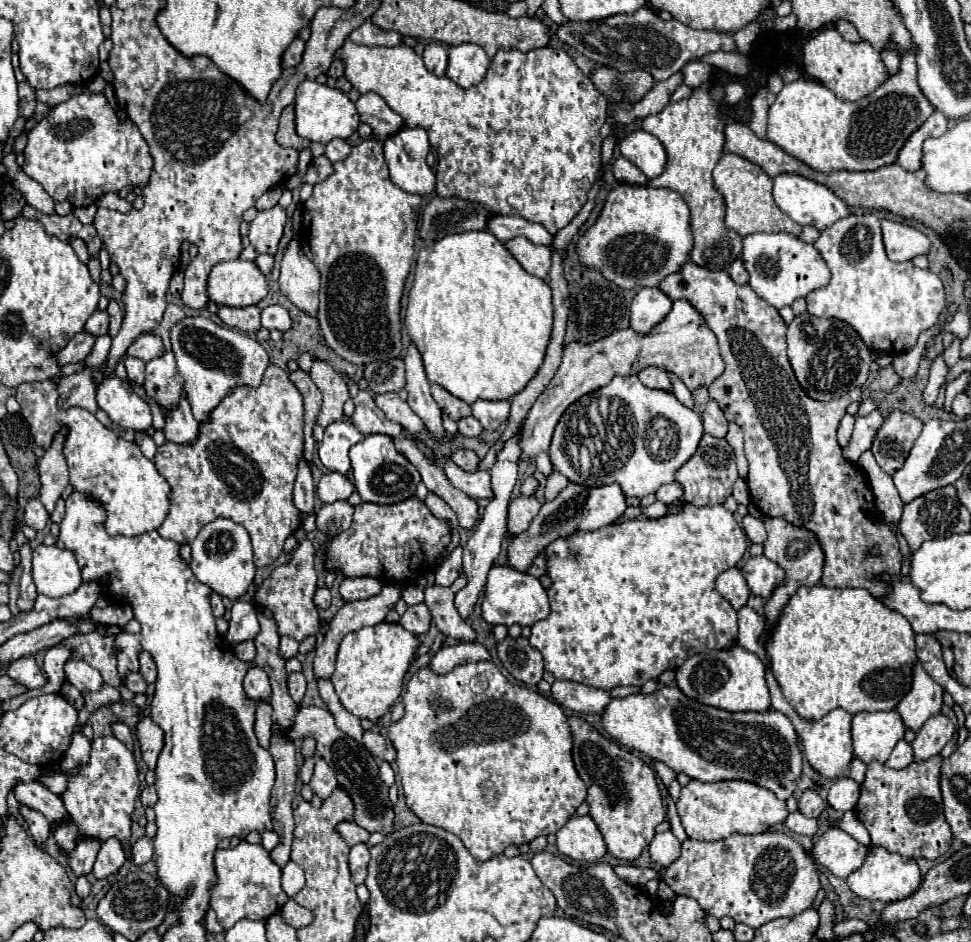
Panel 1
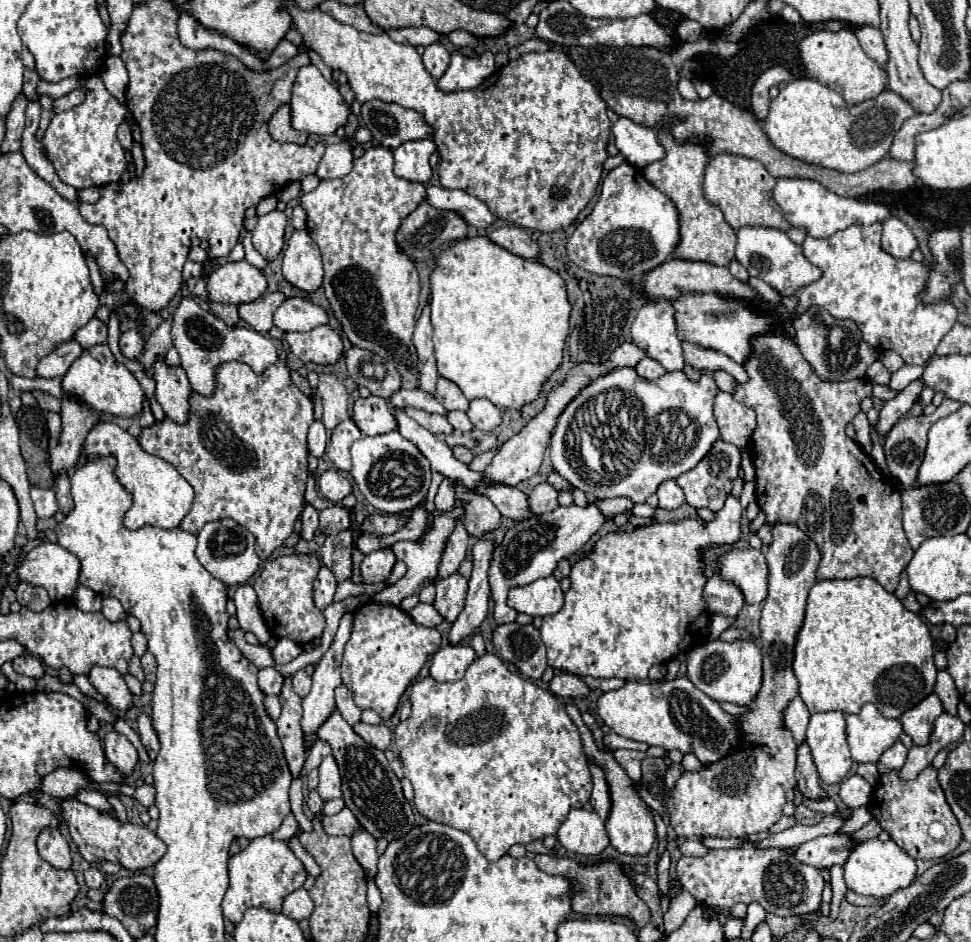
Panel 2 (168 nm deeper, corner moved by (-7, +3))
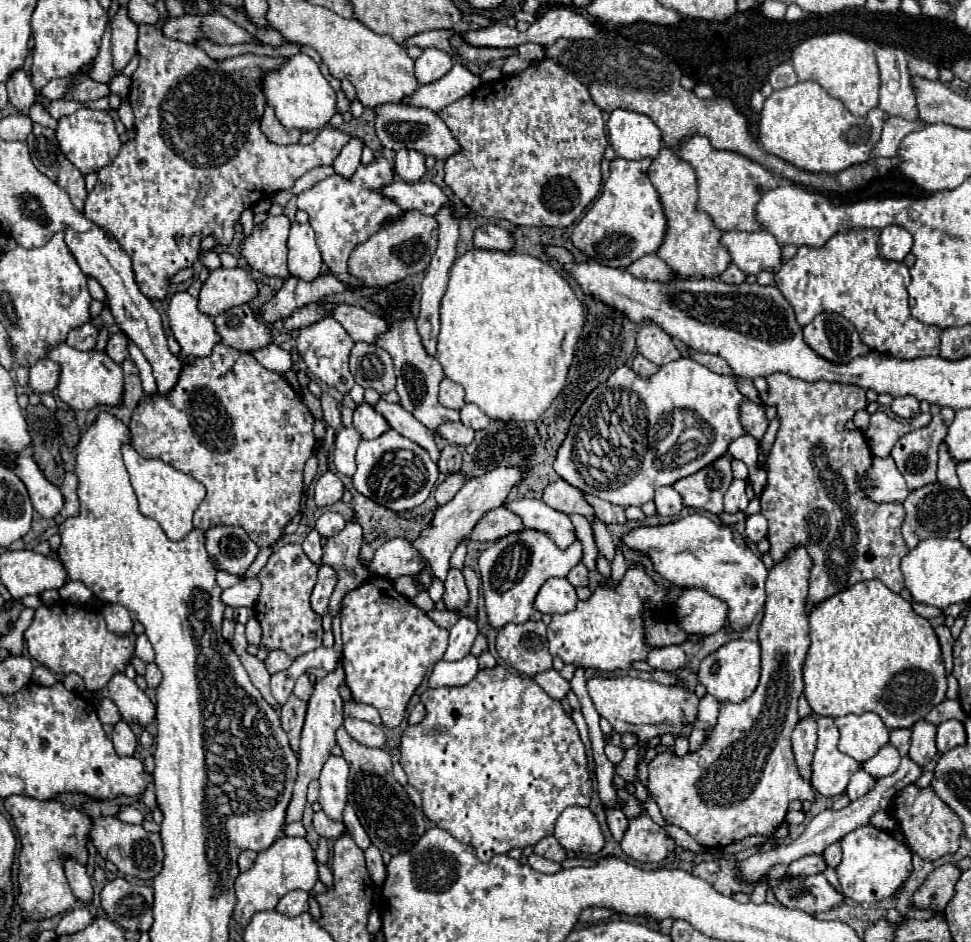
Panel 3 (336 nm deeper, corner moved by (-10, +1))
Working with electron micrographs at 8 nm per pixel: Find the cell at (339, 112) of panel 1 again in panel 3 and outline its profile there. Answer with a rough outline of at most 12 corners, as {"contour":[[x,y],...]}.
{"contour":[[304,53],[268,73],[262,91],[280,123],[324,129],[336,91]]}

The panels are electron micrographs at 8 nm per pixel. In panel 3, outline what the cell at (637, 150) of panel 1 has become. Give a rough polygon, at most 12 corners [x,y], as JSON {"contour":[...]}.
{"contour":[[612,111],[608,137],[616,157],[656,159],[658,127],[646,115]]}

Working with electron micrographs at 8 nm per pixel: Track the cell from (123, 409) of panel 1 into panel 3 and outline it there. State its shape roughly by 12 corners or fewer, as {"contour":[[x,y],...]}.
{"contour":[[52,347],[74,411],[122,405],[124,373],[104,351]]}

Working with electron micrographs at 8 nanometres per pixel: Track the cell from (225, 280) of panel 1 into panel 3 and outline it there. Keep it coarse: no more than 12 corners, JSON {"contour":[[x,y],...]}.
{"contour":[[216,269],[198,309],[218,313],[250,303],[258,285],[248,269]]}

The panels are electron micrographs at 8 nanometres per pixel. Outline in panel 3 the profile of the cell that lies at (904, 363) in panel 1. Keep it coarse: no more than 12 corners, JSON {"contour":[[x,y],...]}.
{"contour":[[910,395],[894,397],[892,411],[900,419],[920,413],[920,403]]}

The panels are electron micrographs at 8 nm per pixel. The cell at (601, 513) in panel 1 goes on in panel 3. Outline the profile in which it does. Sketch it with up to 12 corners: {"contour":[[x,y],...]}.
{"contour":[[522,529],[478,559],[490,625],[526,623],[542,583],[580,561]]}

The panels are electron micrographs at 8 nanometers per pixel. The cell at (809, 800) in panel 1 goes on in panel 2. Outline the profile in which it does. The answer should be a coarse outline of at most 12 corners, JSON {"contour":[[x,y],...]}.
{"contour":[[807,741],[797,747],[795,779],[807,799],[825,797]]}

